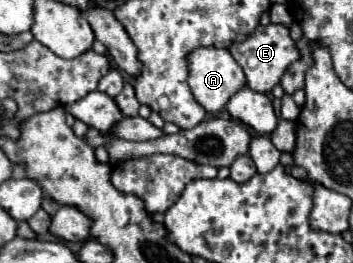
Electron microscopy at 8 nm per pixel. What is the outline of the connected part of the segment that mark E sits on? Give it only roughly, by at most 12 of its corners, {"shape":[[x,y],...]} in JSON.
{"shape":[[259,24],[229,52],[261,94],[301,58],[289,28]]}

